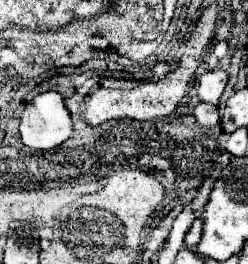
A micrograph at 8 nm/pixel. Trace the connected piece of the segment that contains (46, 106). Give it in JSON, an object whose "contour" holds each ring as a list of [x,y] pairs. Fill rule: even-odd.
{"contour":[[[57,91],[39,93],[25,105],[19,125],[23,145],[37,151],[49,151],[59,147],[65,139],[69,139],[71,133],[73,133],[71,117],[61,93]],[[33,111],[35,119],[29,119],[33,117]]]}

